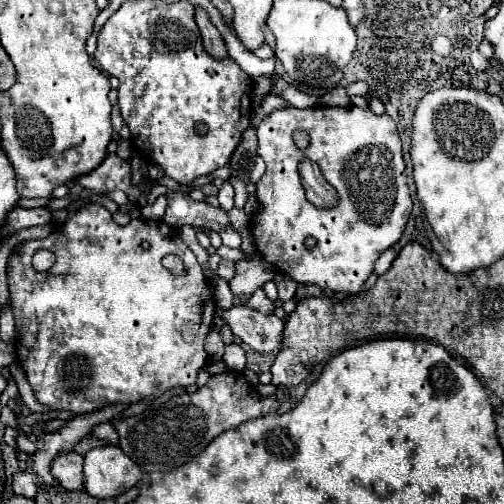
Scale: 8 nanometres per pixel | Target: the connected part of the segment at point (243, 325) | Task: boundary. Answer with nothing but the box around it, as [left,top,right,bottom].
[222,304,286,354]

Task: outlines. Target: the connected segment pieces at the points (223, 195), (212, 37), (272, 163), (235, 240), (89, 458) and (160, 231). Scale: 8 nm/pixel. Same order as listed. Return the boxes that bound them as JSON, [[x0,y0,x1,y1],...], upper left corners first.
[[218,182,234,208],[196,8,228,60],[250,106,412,296],[220,228,240,248],[84,446,144,498],[8,206,216,414]]

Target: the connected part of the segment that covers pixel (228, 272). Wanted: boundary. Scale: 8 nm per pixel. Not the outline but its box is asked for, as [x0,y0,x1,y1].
[218,260,236,282]

